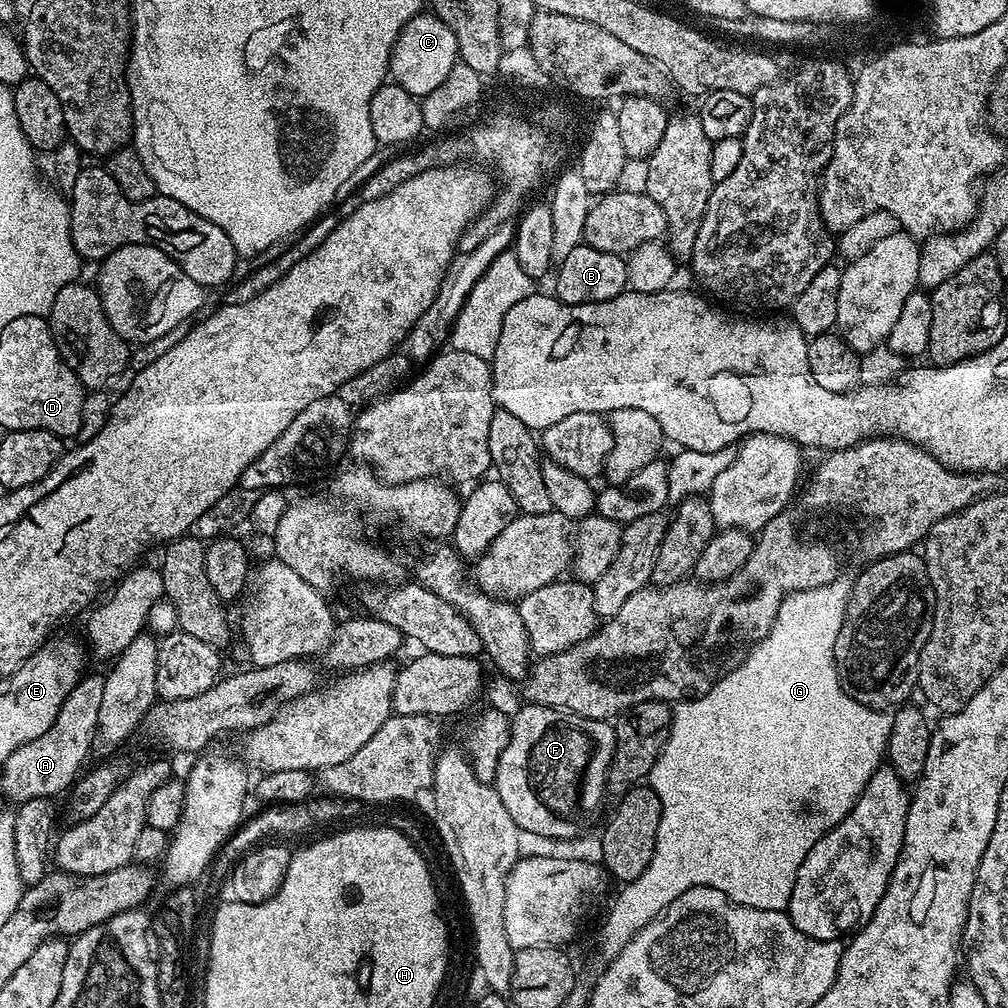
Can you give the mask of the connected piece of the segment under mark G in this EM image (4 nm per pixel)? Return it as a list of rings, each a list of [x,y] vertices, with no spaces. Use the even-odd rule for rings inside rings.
[[[837,578],[831,584],[818,586],[801,592],[791,592],[782,602],[778,610],[778,618],[764,638],[752,647],[747,658],[733,668],[731,672],[724,673],[719,680],[704,696],[685,698],[672,708],[672,729],[668,735],[666,746],[662,754],[654,762],[652,773],[646,777],[647,783],[658,794],[658,802],[662,802],[662,818],[658,822],[658,834],[654,842],[654,856],[650,858],[650,866],[642,870],[642,874],[636,880],[627,881],[624,888],[616,896],[604,925],[600,928],[600,949],[596,956],[601,962],[607,962],[618,958],[620,949],[642,930],[654,917],[660,916],[682,894],[686,894],[688,888],[694,886],[710,886],[714,890],[722,890],[734,902],[742,906],[754,906],[758,910],[785,911],[790,902],[790,894],[794,890],[794,878],[798,874],[798,866],[810,854],[814,842],[818,842],[838,822],[850,814],[850,810],[856,804],[856,799],[862,794],[866,782],[876,773],[882,764],[882,744],[876,740],[868,740],[868,716],[869,709],[863,706],[840,684],[840,675],[836,673],[836,659],[834,658],[834,642],[838,642],[838,634],[842,630],[842,622],[848,605],[850,591],[849,581]]]

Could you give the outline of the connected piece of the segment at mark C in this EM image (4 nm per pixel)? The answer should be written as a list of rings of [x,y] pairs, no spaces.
[[[435,14],[416,16],[398,34],[392,47],[392,57],[388,63],[391,79],[402,86],[412,96],[422,98],[430,94],[430,90],[438,90],[446,76],[458,63],[460,51],[458,38],[454,38],[454,30],[442,22]]]

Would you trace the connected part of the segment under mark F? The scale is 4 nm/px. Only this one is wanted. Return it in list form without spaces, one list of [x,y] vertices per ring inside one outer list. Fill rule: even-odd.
[[[525,703],[511,717],[510,742],[498,758],[494,787],[502,806],[510,810],[510,818],[521,833],[549,836],[552,840],[568,840],[584,828],[584,823],[600,808],[608,787],[608,767],[616,753],[616,729],[607,720],[582,718],[563,708],[548,708],[544,704]]]

